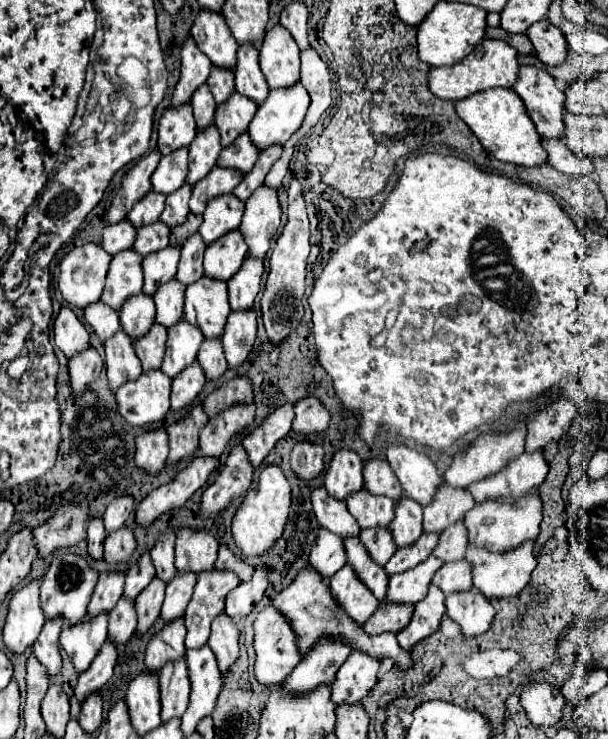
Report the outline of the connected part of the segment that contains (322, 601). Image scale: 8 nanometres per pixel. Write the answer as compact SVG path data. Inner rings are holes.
M306 565L304 569L300 569L298 575L294 577L294 581L288 587L284 587L272 603L274 603L274 607L278 607L278 611L282 611L286 615L286 619L290 621L290 625L298 633L298 645L304 655L306 655L306 651L310 651L310 647L316 643L318 637L332 635L332 637L346 637L352 649L358 647L378 659L392 657L394 663L400 665L402 669L412 667L410 653L406 655L406 651L402 647L398 647L394 633L380 633L380 635L366 633L364 627L360 627L354 619L350 619L350 615L346 615L346 611L342 611L342 607L332 597L328 583L324 583L322 575L312 565Z

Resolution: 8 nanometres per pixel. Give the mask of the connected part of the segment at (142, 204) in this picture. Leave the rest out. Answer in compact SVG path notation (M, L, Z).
M148 191L138 203L134 203L134 207L128 215L134 223L134 227L158 221L160 213L162 213L162 207L164 207L164 199L166 199L166 195L156 193L156 191Z

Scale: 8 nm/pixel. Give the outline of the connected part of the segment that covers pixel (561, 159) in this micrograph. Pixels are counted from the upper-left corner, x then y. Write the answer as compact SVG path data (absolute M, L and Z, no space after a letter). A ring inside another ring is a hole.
M542 139L542 147L548 153L548 163L568 175L592 175L592 163L584 157L578 157L576 153L570 153L570 149L562 143L562 139Z

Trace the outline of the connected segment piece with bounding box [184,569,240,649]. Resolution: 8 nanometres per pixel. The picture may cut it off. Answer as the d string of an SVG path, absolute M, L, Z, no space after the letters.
M210 569L198 573L194 595L186 607L186 649L202 647L210 635L210 623L224 611L226 593L240 583L238 575L226 569Z

